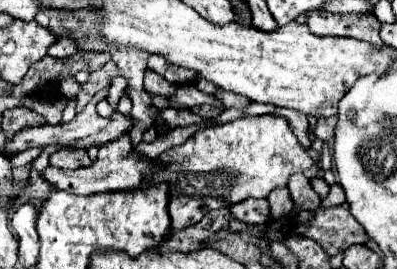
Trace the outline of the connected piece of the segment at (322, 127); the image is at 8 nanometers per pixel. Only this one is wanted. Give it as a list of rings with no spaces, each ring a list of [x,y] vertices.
[[[336,117],[318,119],[314,135],[316,135],[318,139],[322,139],[322,141],[328,141],[328,139],[332,141],[332,139],[334,139],[334,129],[336,129],[336,125],[338,125],[338,119],[336,119]]]

